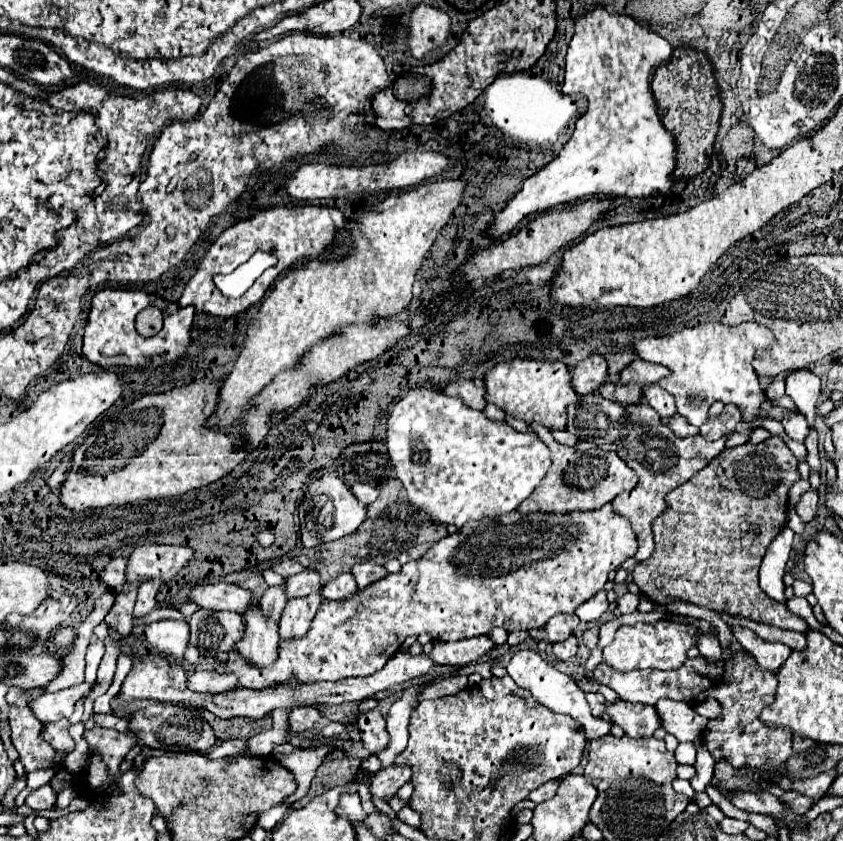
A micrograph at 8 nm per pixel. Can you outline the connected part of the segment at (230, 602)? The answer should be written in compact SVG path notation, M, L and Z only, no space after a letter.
M224 581L196 585L190 593L190 599L200 607L212 611L236 611L240 615L246 613L250 607L254 607L254 595L250 589L224 583Z

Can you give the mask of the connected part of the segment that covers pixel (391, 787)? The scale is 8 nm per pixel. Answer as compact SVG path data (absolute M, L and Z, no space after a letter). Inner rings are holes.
M392 765L374 775L370 793L380 799L390 799L410 777L412 777L412 769L408 765Z

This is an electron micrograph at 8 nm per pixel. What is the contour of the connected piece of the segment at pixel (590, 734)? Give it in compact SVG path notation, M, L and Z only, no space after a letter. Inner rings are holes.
M532 649L516 651L516 653L512 655L512 659L508 661L508 667L506 667L506 669L508 669L508 675L516 681L516 685L522 687L522 689L526 689L526 691L530 691L532 697L534 697L538 703L550 707L554 713L566 713L566 715L570 715L572 719L576 719L576 721L586 729L586 739L588 739L588 741L590 741L590 739L598 739L598 737L610 733L610 725L612 725L612 723L610 723L610 721L600 721L600 719L592 717L590 707L588 707L586 697L584 697L584 691L576 685L576 681L574 681L570 675L560 673L558 669L554 669L554 667L552 667L546 659L542 659L536 651L532 651Z

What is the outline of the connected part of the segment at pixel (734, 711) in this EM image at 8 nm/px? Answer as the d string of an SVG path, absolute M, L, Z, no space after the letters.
M722 651L722 659L716 665L708 663L704 657L686 659L686 663L674 671L640 669L620 673L610 671L610 667L604 667L604 663L600 663L594 671L594 679L602 685L608 685L620 695L620 699L630 703L654 705L658 699L666 697L694 705L708 697L718 699L724 709L722 717L708 721L702 737L714 759L726 759L734 767L772 769L782 765L792 753L792 731L786 731L786 727L770 727L760 721L762 709L770 707L776 699L776 675L758 671L758 667L754 667L754 659L742 653Z

